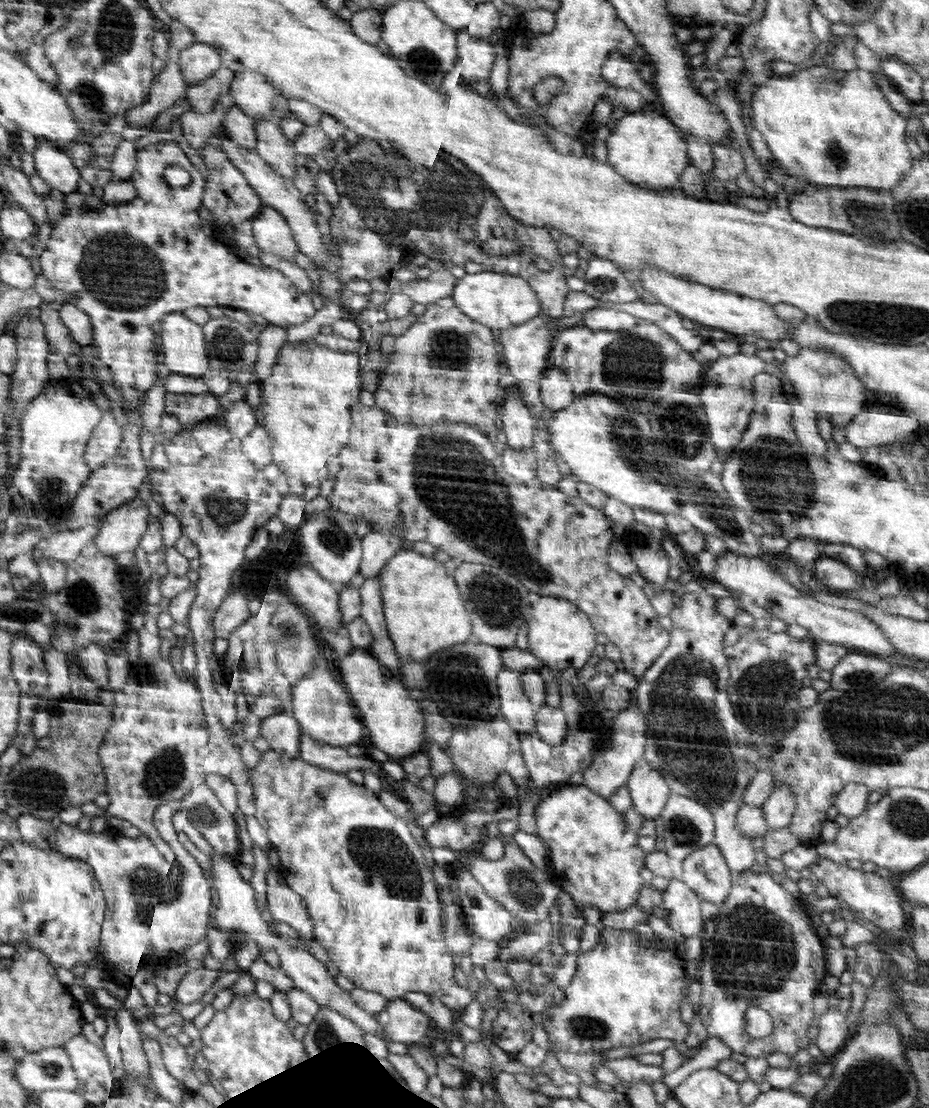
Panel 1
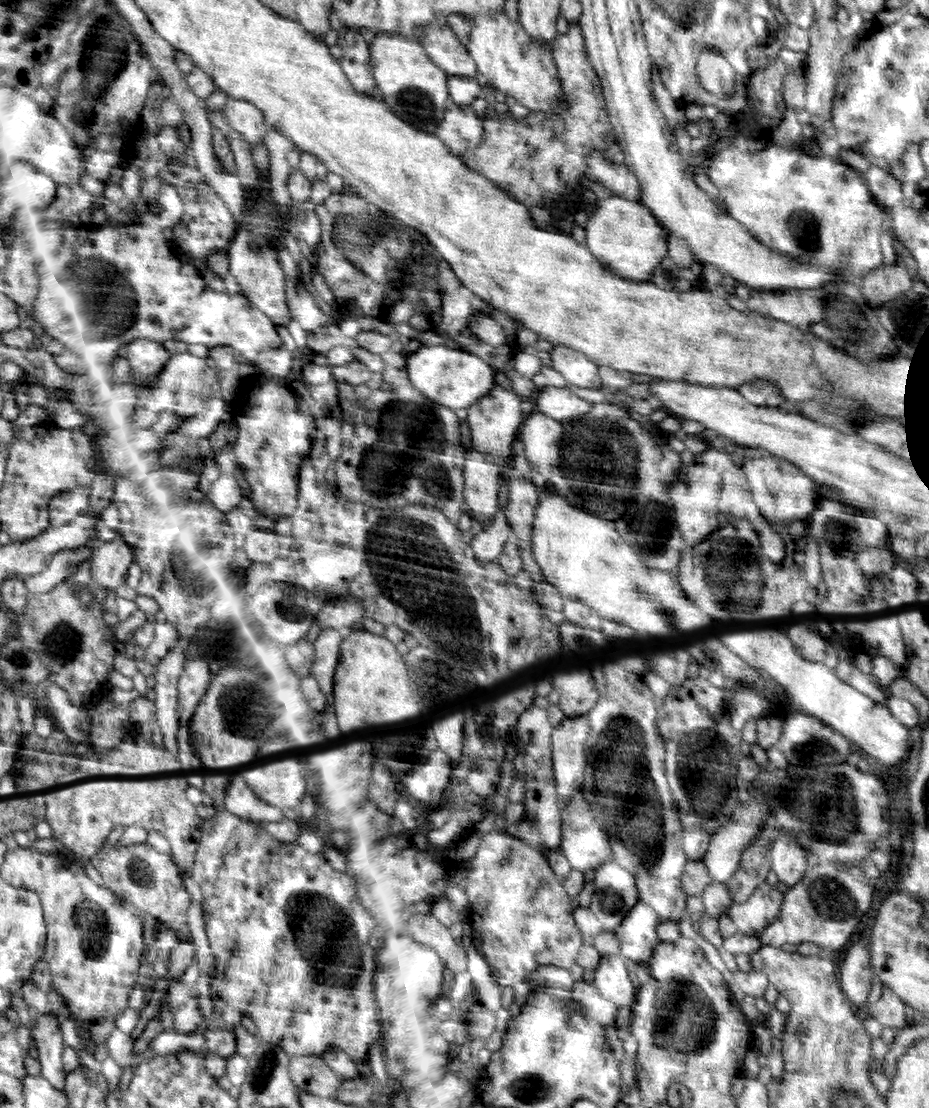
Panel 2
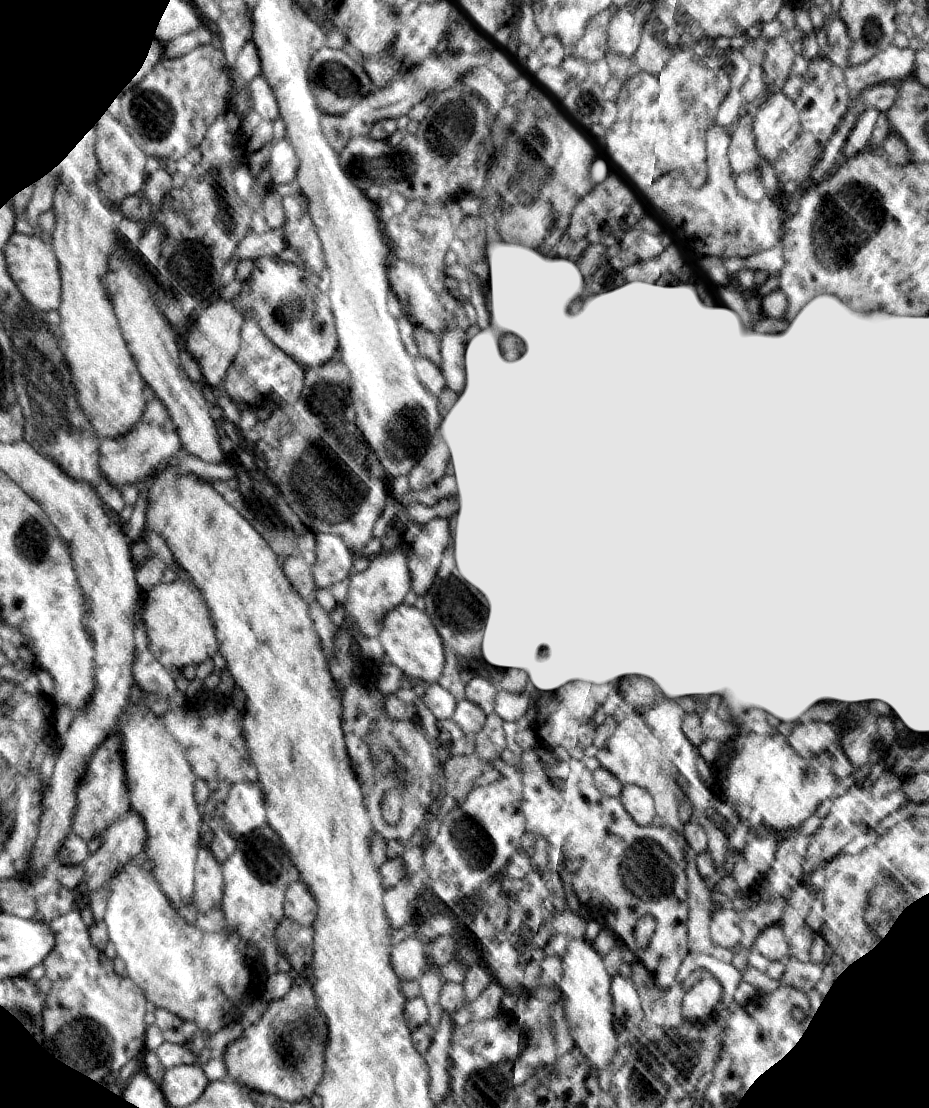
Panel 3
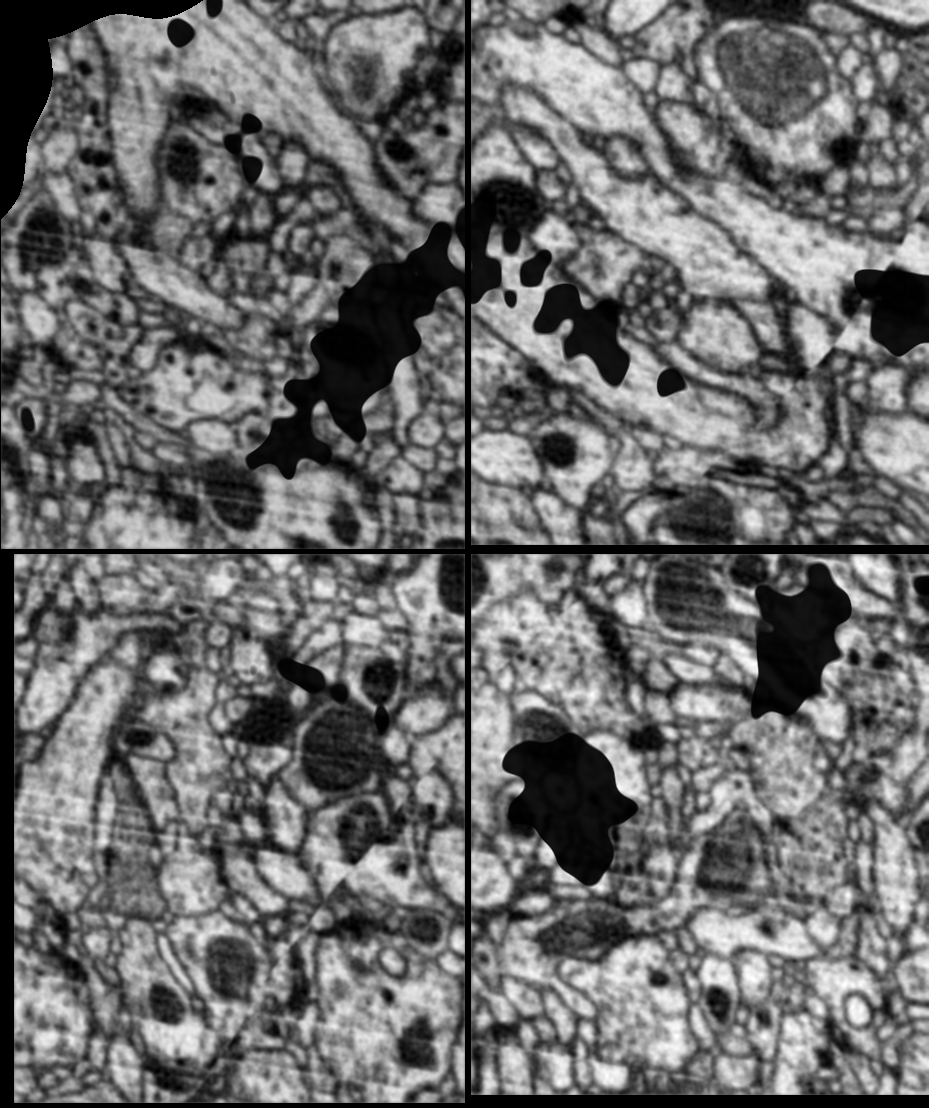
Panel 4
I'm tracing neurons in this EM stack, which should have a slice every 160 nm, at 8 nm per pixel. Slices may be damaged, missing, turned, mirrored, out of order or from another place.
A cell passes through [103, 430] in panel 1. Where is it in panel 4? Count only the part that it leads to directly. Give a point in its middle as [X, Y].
[124, 594]

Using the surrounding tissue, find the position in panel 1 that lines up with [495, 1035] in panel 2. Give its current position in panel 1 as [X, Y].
[572, 974]

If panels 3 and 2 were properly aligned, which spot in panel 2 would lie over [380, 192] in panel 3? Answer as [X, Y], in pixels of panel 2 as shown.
[724, 675]

